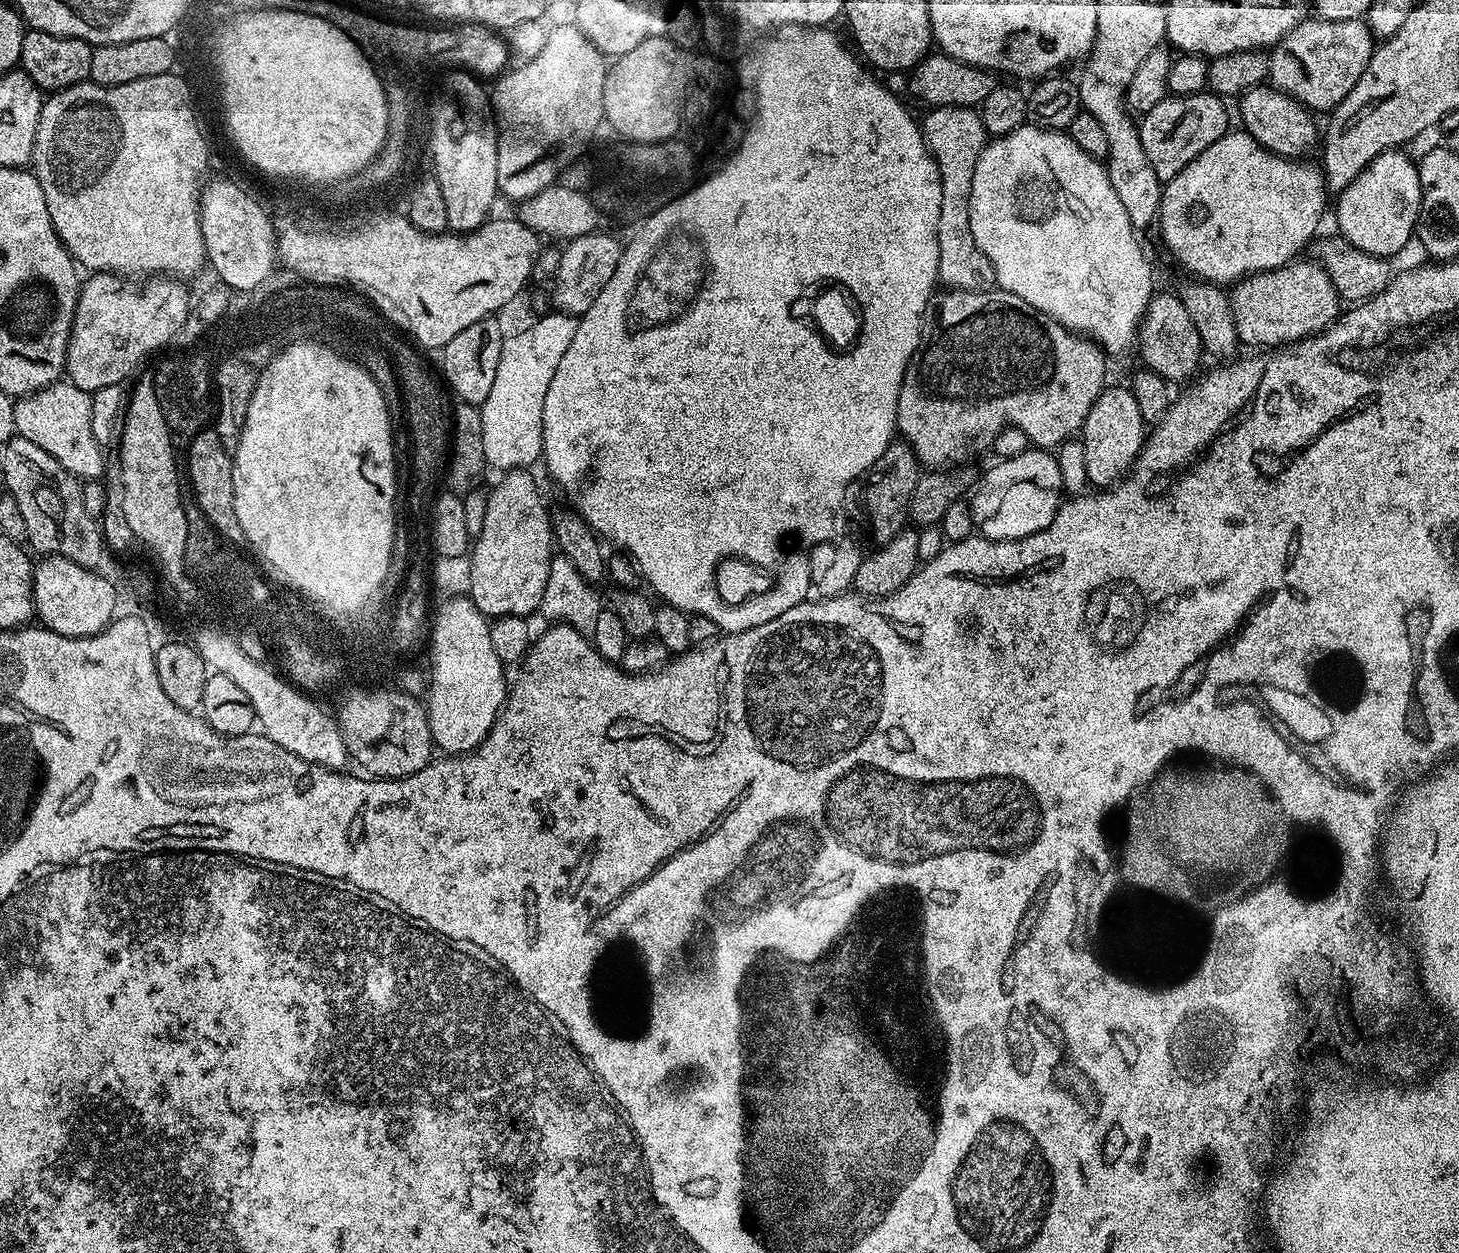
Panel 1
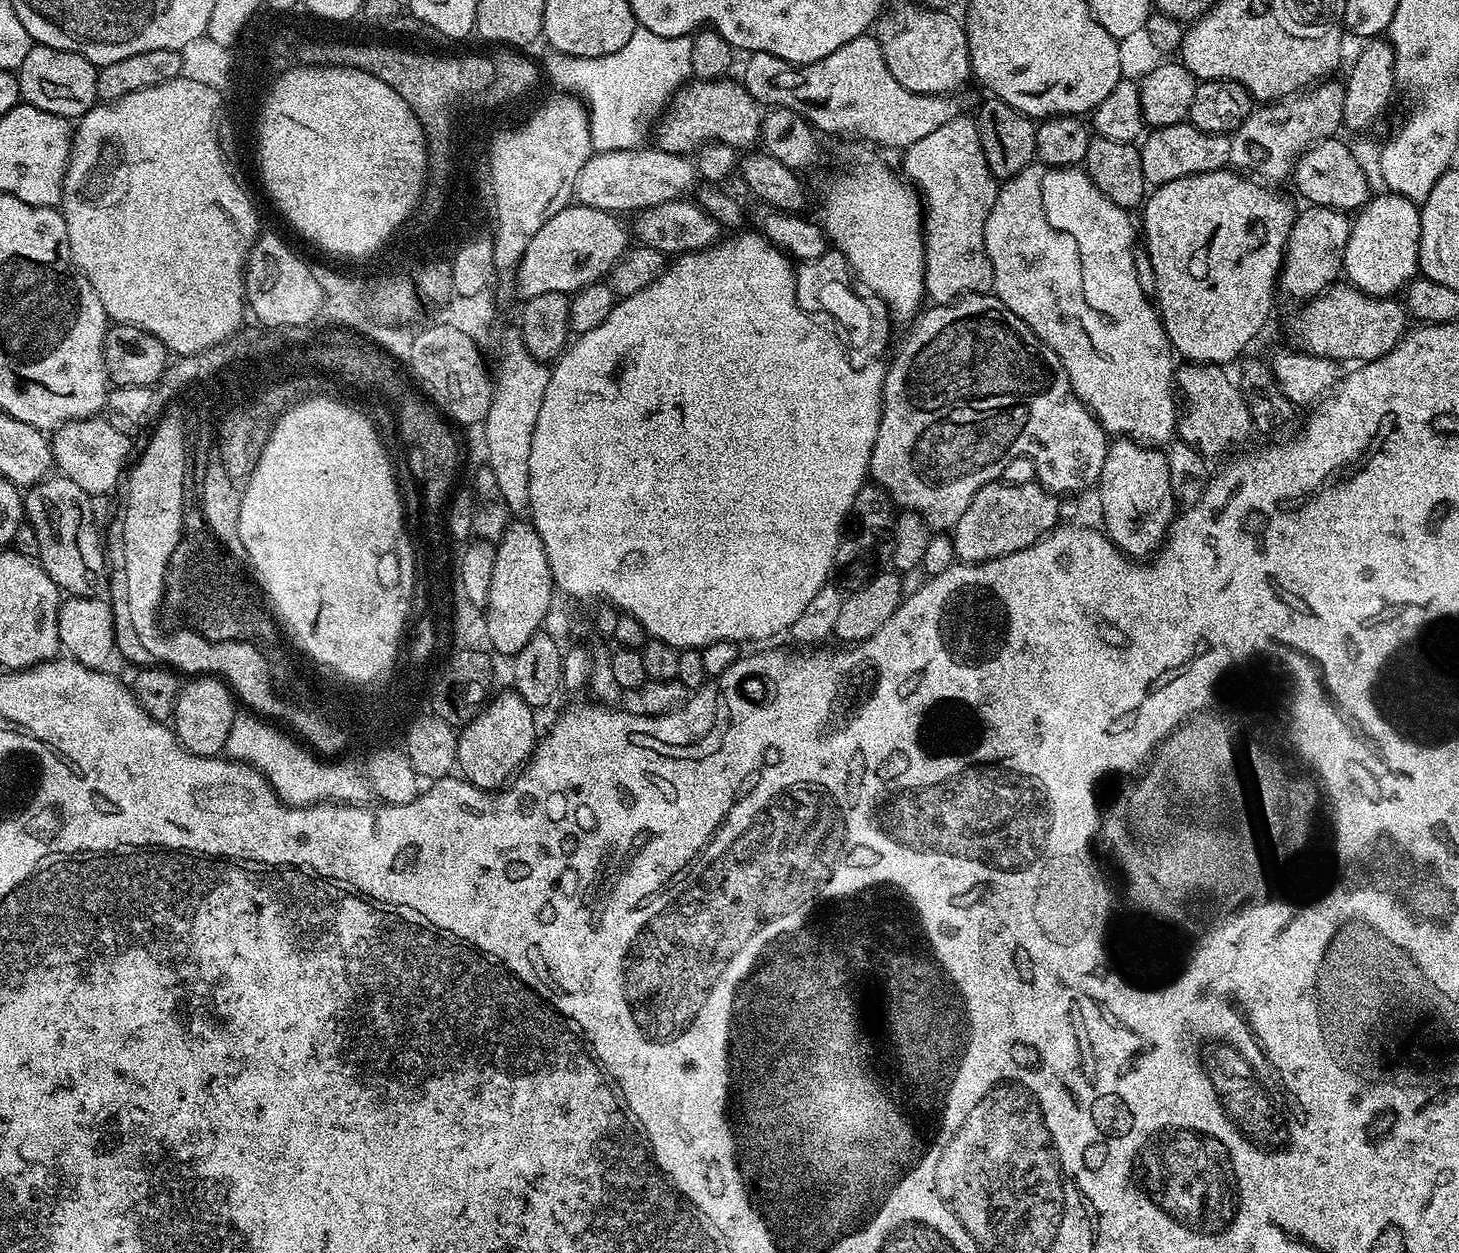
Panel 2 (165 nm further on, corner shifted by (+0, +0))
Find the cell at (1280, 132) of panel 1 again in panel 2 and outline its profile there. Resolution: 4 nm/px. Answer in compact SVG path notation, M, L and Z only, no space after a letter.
M1340 138L1320 140L1309 151L1303 153L1293 169L1296 188L1305 196L1309 205L1317 204L1336 208L1340 212L1355 213L1370 199L1368 176L1360 165L1360 160L1340 141Z

